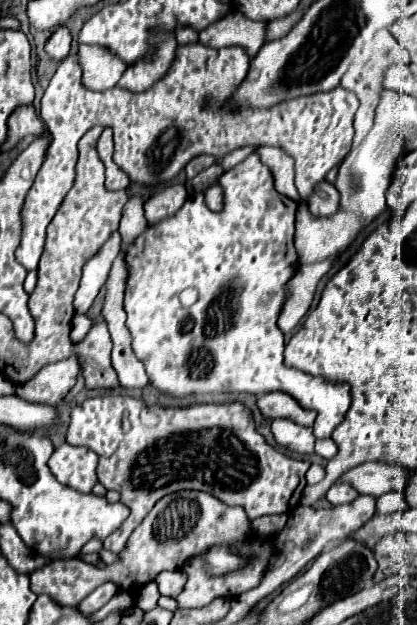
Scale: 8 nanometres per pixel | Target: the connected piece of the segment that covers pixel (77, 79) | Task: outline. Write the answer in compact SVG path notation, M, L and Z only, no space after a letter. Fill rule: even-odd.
M188 43L176 47L170 69L150 89L132 93L114 87L98 93L82 85L78 55L68 55L50 79L40 101L40 117L52 135L52 145L22 205L22 241L16 249L18 263L28 271L38 267L46 227L74 185L74 167L79 157L76 145L94 125L108 125L114 129L114 161L130 175L132 183L142 185L170 181L192 157L214 153L214 149L224 149L226 155L246 145L280 147L296 161L294 183L302 203L306 203L314 185L348 155L354 137L352 119L358 109L358 99L352 91L336 87L326 93L286 99L270 109L234 107L230 99L244 81L249 64L245 49L230 47L216 51L202 43Z

